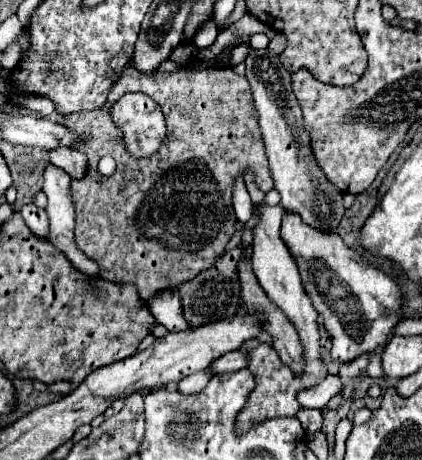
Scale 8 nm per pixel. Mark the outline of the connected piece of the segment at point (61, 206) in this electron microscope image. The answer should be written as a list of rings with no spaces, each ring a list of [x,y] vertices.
[[[48,163],[44,167],[44,193],[48,195],[48,239],[58,247],[78,271],[88,275],[88,265],[76,265],[76,255],[72,255],[72,231],[74,231],[74,205],[70,199],[70,175],[60,167]]]

